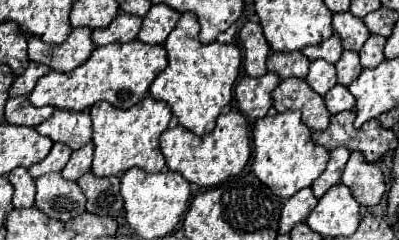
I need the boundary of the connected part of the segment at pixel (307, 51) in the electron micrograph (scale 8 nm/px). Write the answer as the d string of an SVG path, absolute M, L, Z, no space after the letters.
M336 33L330 39L322 41L320 45L312 45L312 47L304 47L302 49L302 53L310 61L314 61L314 59L326 59L328 63L336 63L342 57L342 51L344 51L344 47L342 47L340 37L336 37Z

